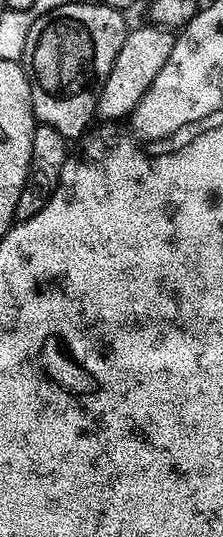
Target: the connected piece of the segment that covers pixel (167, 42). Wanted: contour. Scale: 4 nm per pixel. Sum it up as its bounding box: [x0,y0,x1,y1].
[96,24,175,120]

